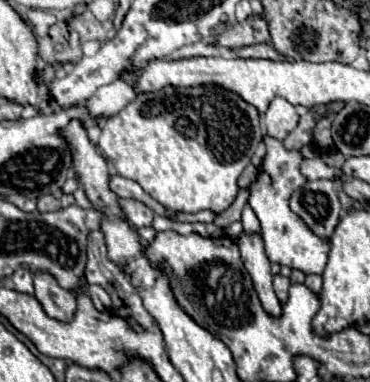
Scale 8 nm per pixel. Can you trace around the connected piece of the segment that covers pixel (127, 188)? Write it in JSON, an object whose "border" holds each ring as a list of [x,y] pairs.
{"border":[[[112,172],[112,176],[110,176],[110,190],[116,194],[116,196],[120,196],[120,198],[134,198],[134,200],[140,200],[140,202],[144,202],[146,206],[150,206],[156,214],[160,214],[160,216],[164,216],[168,210],[164,208],[164,206],[160,206],[156,200],[152,200],[150,196],[146,196],[146,192],[134,182],[134,180],[128,180],[128,178],[122,178],[122,176],[118,176],[118,174],[114,174]]]}

